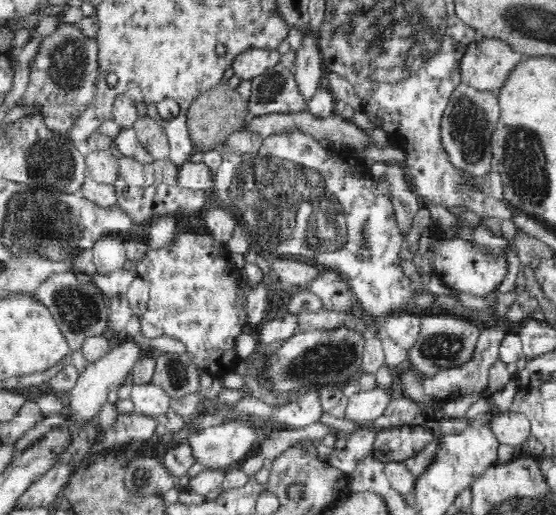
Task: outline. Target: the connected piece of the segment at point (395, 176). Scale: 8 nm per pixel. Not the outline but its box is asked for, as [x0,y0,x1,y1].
[383,163,425,235]

